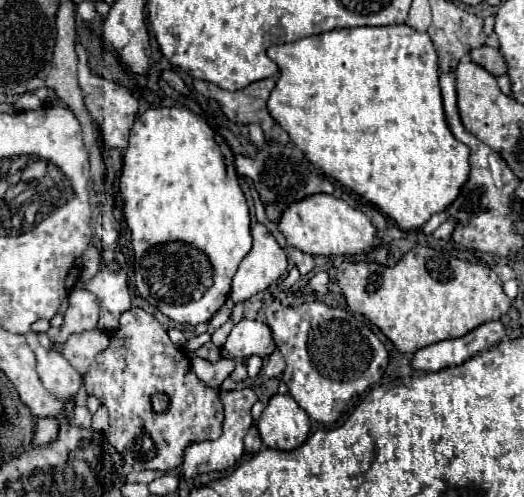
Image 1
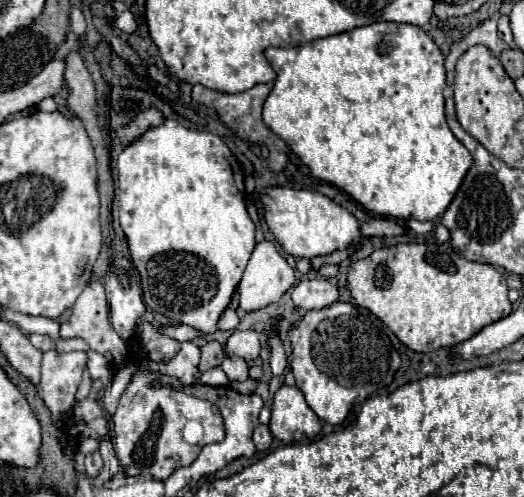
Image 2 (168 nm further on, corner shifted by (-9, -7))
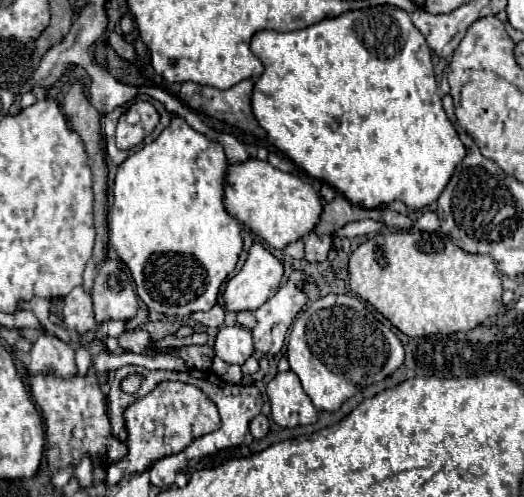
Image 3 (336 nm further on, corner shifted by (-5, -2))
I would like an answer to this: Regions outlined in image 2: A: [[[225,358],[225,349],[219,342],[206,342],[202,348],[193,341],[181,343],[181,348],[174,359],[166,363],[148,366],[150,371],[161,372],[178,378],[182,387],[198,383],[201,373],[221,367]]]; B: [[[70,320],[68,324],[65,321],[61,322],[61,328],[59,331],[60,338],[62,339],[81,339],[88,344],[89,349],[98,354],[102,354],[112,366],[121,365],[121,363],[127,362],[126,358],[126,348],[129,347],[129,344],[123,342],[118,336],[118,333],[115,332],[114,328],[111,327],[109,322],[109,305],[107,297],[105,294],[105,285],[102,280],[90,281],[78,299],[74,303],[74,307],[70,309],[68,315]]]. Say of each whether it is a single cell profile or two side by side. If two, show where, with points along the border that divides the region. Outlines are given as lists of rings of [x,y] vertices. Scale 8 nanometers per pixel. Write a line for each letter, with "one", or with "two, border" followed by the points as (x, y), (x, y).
A: two, border (201, 348), (196, 364), (200, 373)
B: one

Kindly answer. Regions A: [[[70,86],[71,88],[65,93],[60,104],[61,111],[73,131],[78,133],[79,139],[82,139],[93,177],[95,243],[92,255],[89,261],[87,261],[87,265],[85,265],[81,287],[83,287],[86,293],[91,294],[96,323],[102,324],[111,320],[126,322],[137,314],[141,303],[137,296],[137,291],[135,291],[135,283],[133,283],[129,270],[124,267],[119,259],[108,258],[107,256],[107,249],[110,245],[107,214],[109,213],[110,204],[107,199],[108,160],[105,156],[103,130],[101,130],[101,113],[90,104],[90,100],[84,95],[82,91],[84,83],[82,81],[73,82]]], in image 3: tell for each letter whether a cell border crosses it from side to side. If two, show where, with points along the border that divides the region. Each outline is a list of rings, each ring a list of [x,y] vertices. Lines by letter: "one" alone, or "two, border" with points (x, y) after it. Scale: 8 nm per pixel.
A: two, border (107, 257), (96, 270), (90, 289), (91, 293)

